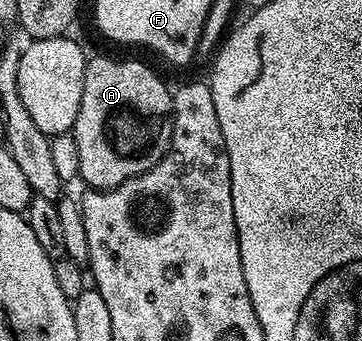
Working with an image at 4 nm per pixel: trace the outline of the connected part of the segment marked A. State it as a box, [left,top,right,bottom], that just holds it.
[73,55,173,190]

